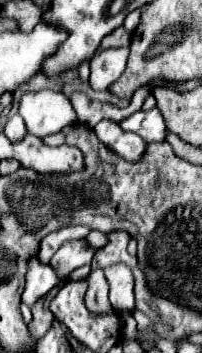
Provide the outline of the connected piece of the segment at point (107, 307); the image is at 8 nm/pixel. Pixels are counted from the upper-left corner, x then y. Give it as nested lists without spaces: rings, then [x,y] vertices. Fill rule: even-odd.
[[[95,269],[87,277],[87,293],[85,293],[85,307],[93,315],[107,315],[113,313],[113,305],[109,303],[109,283],[103,269]]]

